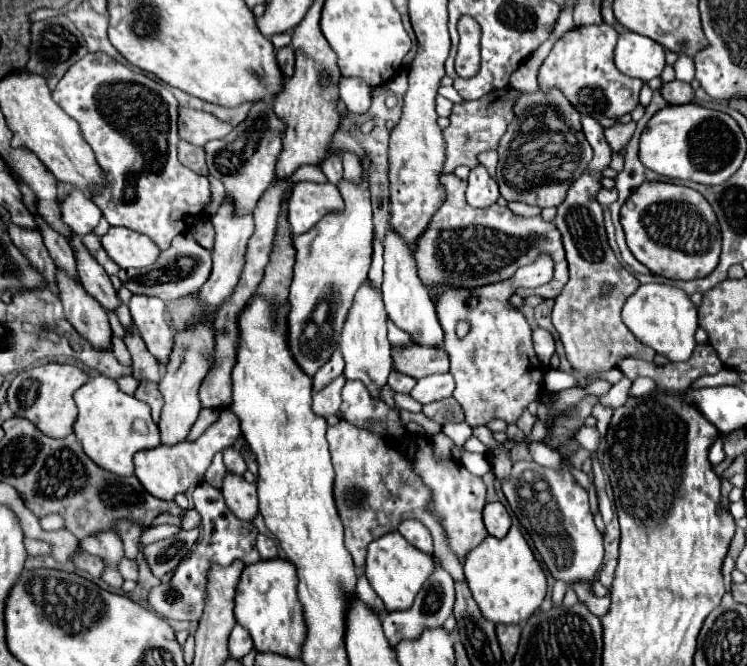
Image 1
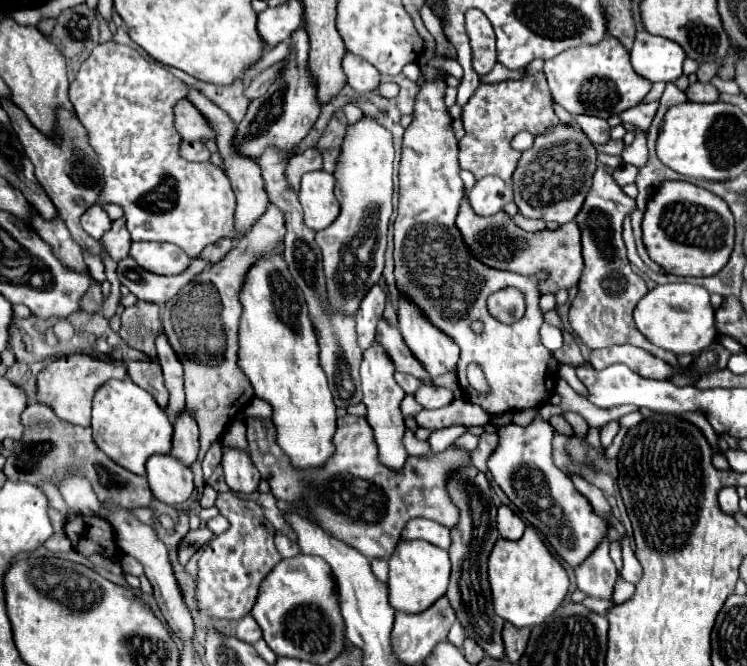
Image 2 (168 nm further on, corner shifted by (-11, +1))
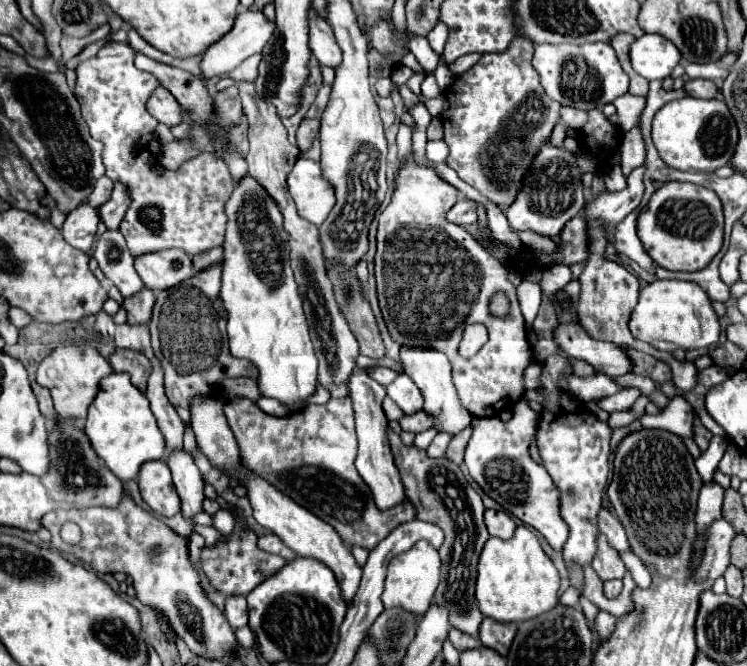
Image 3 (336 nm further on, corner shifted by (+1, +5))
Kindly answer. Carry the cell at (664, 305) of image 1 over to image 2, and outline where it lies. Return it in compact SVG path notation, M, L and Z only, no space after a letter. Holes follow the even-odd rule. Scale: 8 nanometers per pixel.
M664 284L652 288L634 308L634 322L652 344L674 354L696 356L702 350L710 348L716 338L710 294L702 286L694 284Z

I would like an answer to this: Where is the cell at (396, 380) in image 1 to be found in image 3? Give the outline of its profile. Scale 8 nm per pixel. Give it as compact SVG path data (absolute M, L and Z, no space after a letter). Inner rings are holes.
M384 366L366 368L366 372L368 372L368 376L370 376L372 380L376 380L376 382L378 382L378 384L382 384L382 386L386 386L388 382L392 382L392 380L398 376L394 370L390 370L390 368L384 368Z

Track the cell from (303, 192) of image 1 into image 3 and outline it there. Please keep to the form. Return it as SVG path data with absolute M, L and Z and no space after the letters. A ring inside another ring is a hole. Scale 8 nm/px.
M298 158L292 172L288 174L288 190L298 206L298 214L312 224L320 226L334 202L334 188L332 184L322 176L320 162L314 162L310 158Z

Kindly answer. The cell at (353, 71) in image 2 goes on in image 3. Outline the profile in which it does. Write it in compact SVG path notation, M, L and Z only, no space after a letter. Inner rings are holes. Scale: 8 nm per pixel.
M312 6L308 8L308 46L312 50L312 54L318 58L320 64L324 66L338 66L342 52L336 46L336 38L332 34L332 28L328 26L326 18L322 18Z

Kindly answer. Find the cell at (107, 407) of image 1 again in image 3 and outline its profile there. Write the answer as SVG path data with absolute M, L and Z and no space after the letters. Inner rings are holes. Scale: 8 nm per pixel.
M114 372L110 378L104 378L98 398L94 398L92 406L88 408L86 434L98 456L122 482L134 480L144 462L164 458L166 444L150 410L150 402L124 372Z

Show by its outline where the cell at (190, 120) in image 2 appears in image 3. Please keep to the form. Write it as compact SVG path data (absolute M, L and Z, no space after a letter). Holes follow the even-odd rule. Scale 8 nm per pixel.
M158 86L146 102L148 112L166 126L176 126L182 122L182 108L176 98L162 86Z

